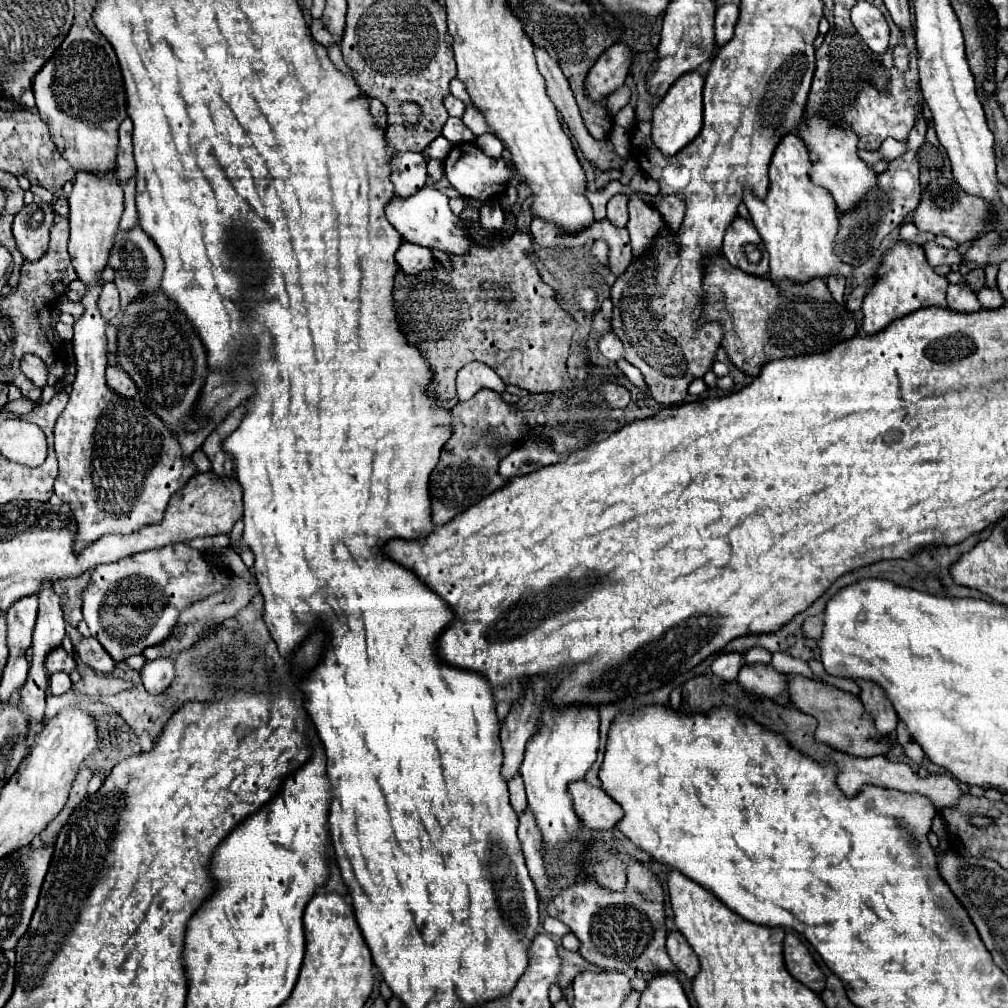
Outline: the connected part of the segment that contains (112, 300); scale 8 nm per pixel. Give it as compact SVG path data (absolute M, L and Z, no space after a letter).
M113 281L103 285L99 301L97 301L97 307L99 307L99 311L101 311L101 315L103 315L105 321L111 321L111 319L117 317L117 313L119 313L121 307L119 307L119 291L117 291L117 287L115 287Z

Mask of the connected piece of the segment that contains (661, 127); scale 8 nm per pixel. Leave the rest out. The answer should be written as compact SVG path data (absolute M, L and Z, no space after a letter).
M697 71L685 73L683 77L679 77L679 81L675 81L675 85L671 85L663 101L653 111L651 137L665 155L675 155L699 135L701 123L703 123L703 83L705 83L705 77L701 73Z

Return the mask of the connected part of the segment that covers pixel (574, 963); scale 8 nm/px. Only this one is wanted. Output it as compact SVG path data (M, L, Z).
M559 947L557 951L559 951L559 957L561 957L561 965L563 965L563 969L559 973L559 987L561 987L561 991L565 991L569 987L569 981L573 981L573 977L577 973L581 973L583 969L599 969L599 967L587 963L579 953L567 951L563 947Z

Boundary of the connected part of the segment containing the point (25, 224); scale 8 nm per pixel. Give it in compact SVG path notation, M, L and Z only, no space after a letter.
M33 203L17 213L13 221L13 235L25 261L41 259L47 253L53 217L55 213L47 203Z

